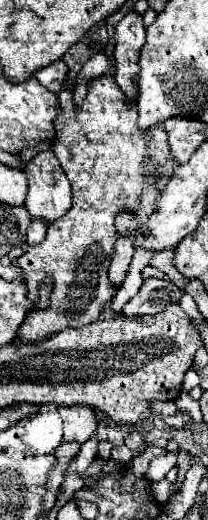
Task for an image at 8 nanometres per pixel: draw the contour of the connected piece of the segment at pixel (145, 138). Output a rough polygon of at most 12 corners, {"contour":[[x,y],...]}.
{"contour":[[115,78],[57,96],[53,152],[73,206],[17,260],[41,342],[99,320],[115,218],[139,234],[177,168]]}

